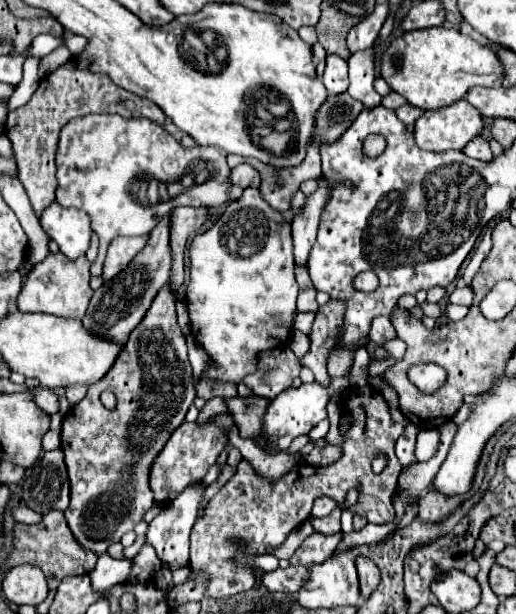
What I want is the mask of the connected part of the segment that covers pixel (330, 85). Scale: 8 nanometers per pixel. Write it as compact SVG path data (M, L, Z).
M326 55L326 69L324 69L324 87L328 93L344 93L348 89L348 65L346 59L340 55Z

